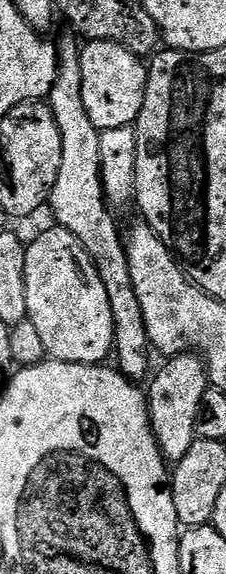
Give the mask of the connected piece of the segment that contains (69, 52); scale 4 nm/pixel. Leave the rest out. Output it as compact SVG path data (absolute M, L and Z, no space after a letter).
M70 32L57 41L58 69L56 70L54 88L48 97L51 111L58 123L62 137L62 161L58 178L51 189L49 206L54 212L57 225L70 232L82 244L95 264L95 270L105 285L109 297L111 315L115 324L114 359L117 369L135 382L149 373L148 356L150 343L134 292L133 280L130 278L127 247L117 224L110 212L101 174L101 140L100 131L94 128L89 113L82 99L81 43Z

